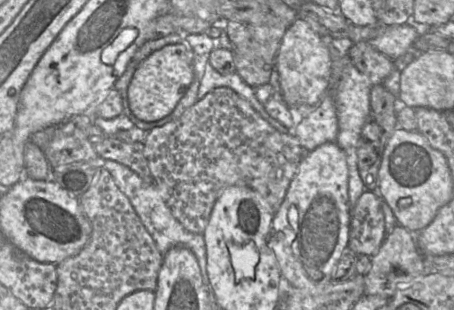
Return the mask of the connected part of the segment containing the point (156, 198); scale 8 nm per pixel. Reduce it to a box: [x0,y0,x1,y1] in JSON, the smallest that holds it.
[102,159,211,289]

